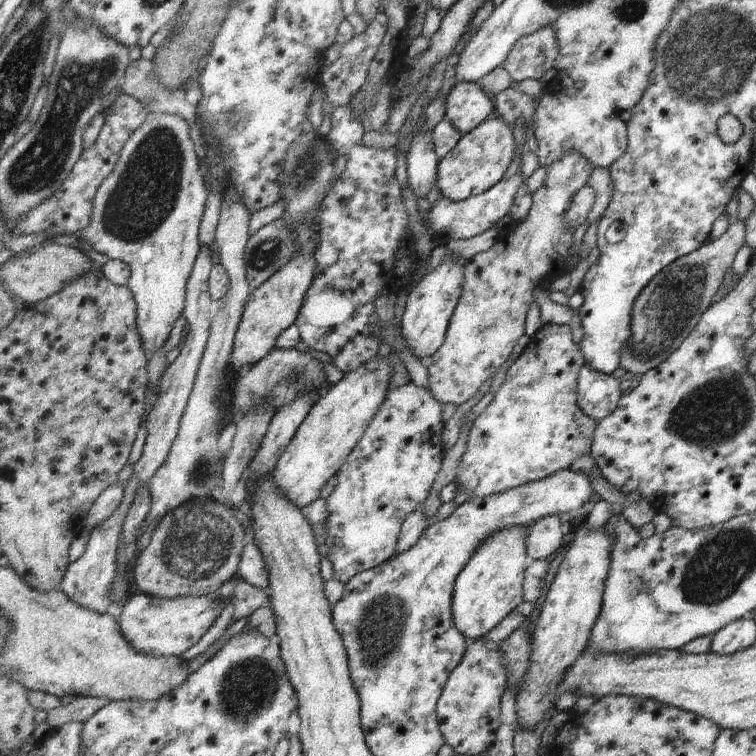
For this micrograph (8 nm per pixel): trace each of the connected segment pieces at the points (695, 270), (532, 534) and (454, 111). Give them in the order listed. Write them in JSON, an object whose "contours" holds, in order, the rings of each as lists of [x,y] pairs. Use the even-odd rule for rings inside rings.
{"contours":[[[[744,220],[729,222],[728,228],[719,239],[713,239],[709,244],[703,244],[690,254],[677,258],[668,266],[665,266],[654,278],[639,292],[634,306],[631,308],[630,332],[625,348],[619,360],[619,367],[628,375],[647,373],[647,370],[655,369],[679,344],[687,337],[691,330],[695,329],[701,314],[714,301],[714,295],[723,283],[725,272],[728,270],[737,252],[744,246]]],[[[559,515],[541,518],[525,528],[528,560],[545,559],[561,546],[566,532],[565,519]]],[[[456,82],[446,98],[446,119],[463,134],[471,133],[493,112],[487,96],[476,83]]]]}

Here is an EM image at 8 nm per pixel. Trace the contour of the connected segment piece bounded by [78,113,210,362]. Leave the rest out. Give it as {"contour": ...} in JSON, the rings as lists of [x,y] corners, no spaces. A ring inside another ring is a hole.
{"contour":[[[176,113],[155,116],[129,138],[115,171],[106,178],[95,196],[91,225],[78,236],[97,253],[107,255],[109,260],[129,264],[132,274],[128,288],[139,304],[138,330],[149,362],[155,351],[167,343],[169,334],[172,334],[175,324],[186,310],[187,286],[202,250],[199,226],[205,214],[209,191],[187,120]]]}

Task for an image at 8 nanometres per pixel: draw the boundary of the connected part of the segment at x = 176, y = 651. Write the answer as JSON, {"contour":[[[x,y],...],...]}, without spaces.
{"contour":[[[142,593],[124,604],[119,620],[120,630],[126,640],[142,654],[153,657],[181,657],[205,636],[205,632],[215,624],[222,608],[230,601],[211,599],[207,595],[159,599]]]}

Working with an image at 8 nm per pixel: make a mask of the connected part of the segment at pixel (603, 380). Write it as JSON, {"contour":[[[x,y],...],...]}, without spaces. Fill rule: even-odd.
{"contour":[[[584,364],[579,370],[575,386],[577,407],[597,424],[617,407],[619,398],[622,396],[621,390],[618,388],[620,381],[620,379],[613,378],[613,376],[590,370]]]}

